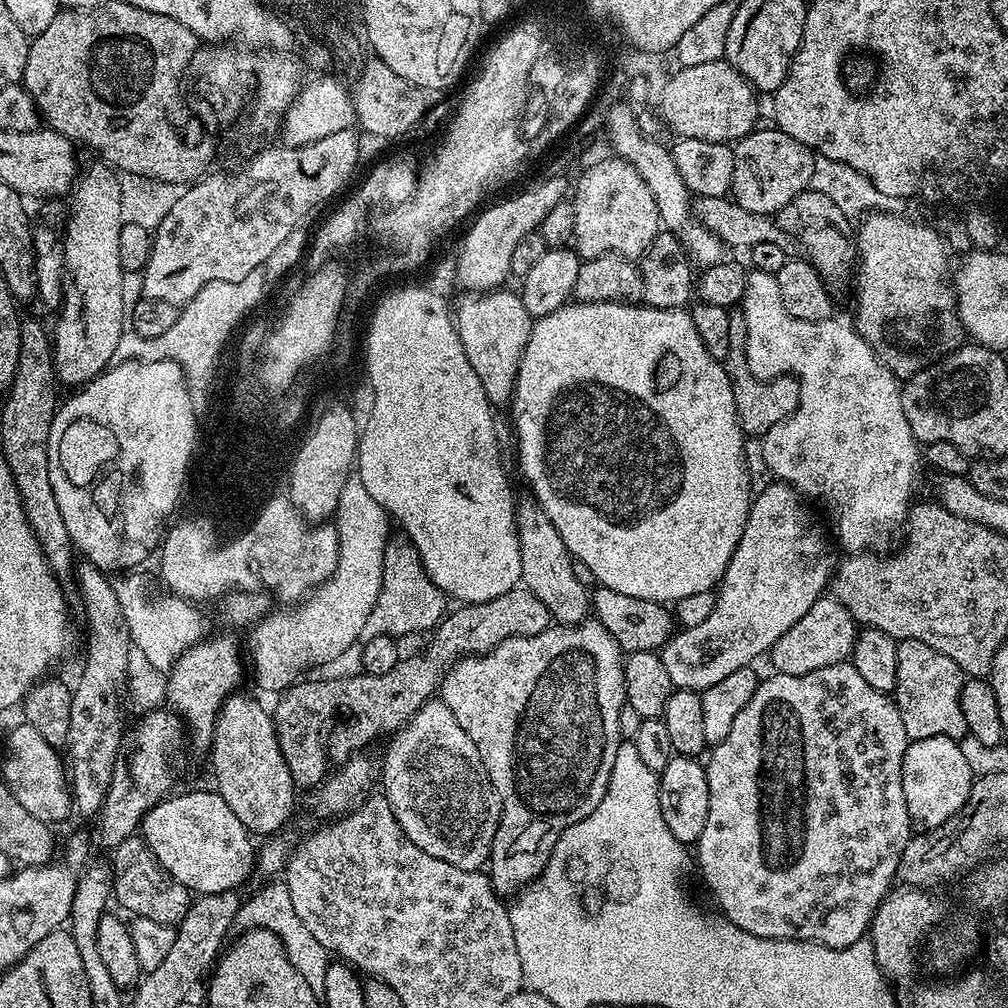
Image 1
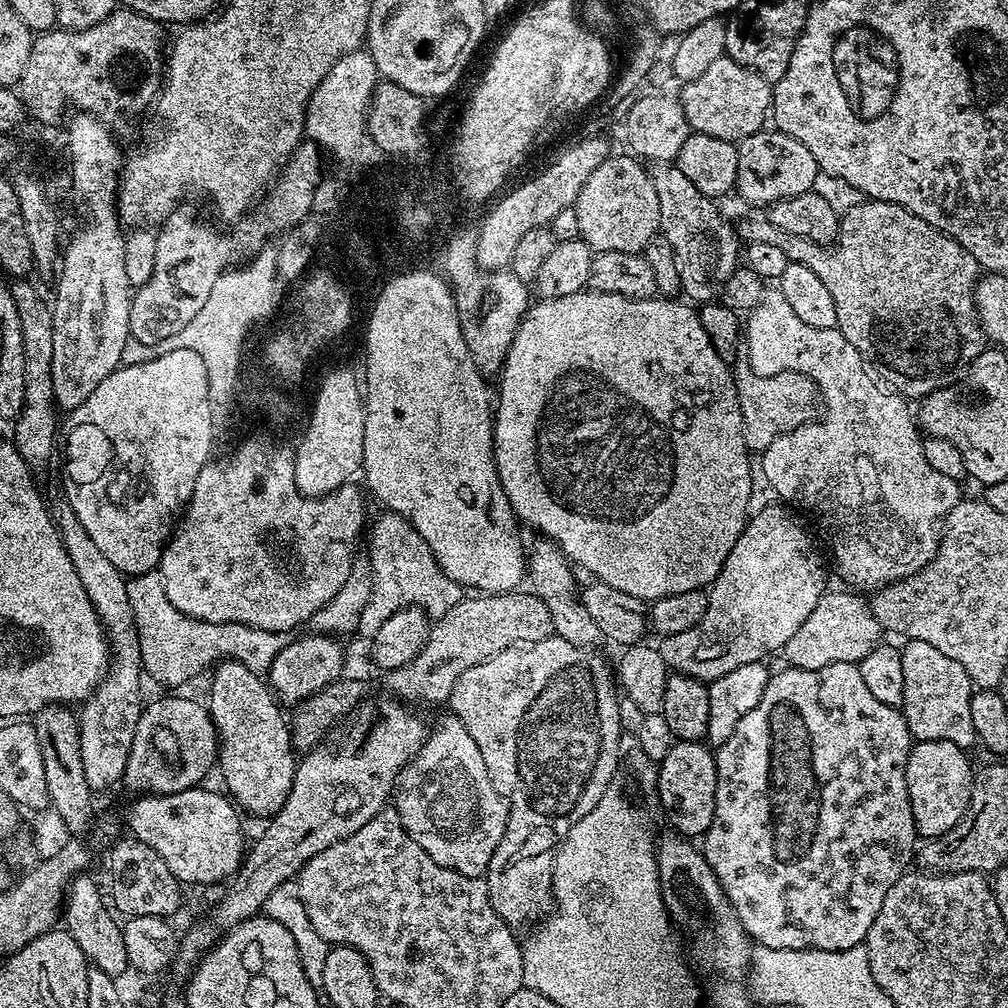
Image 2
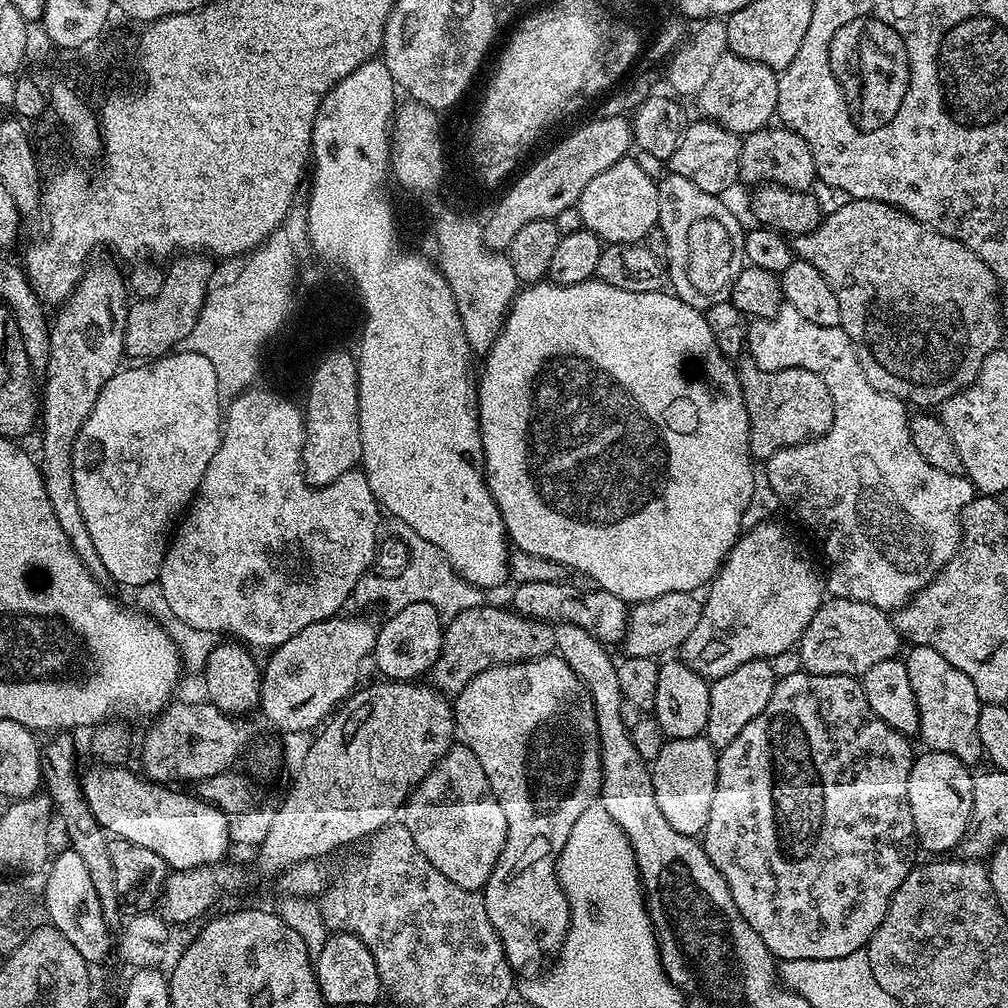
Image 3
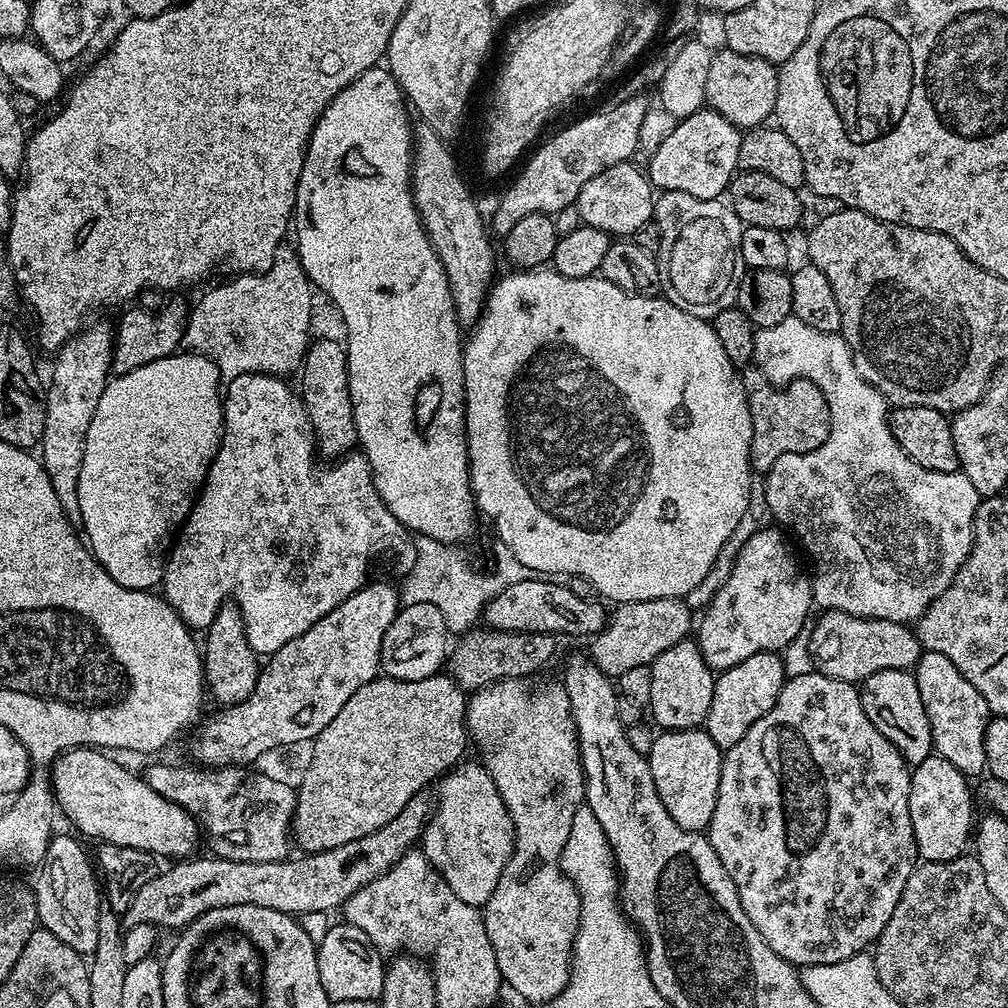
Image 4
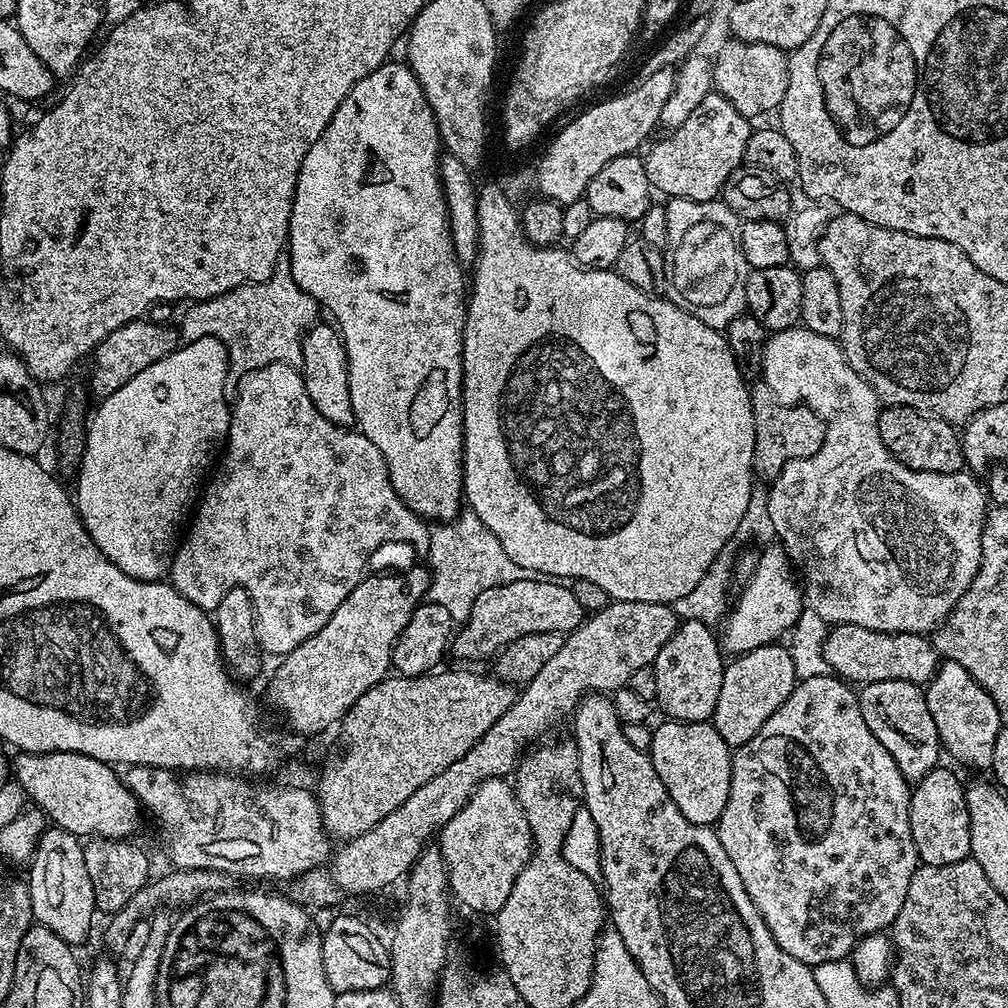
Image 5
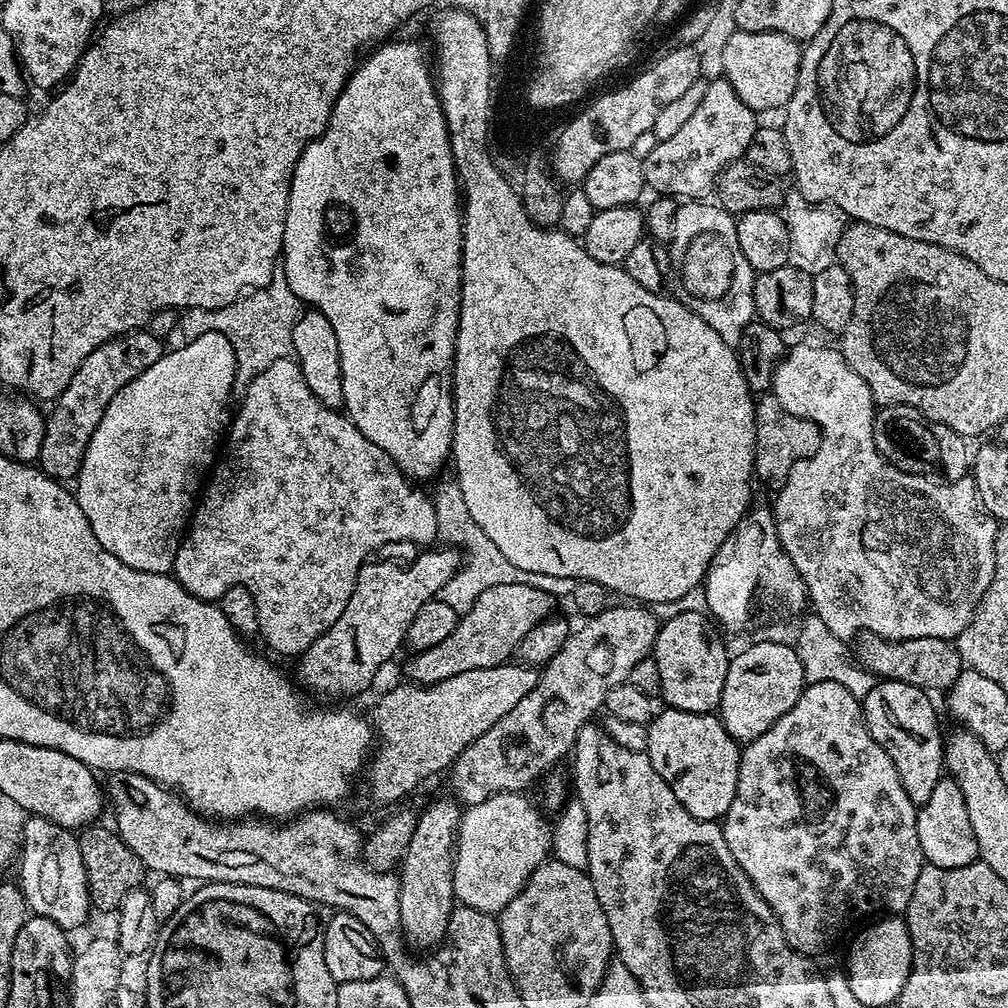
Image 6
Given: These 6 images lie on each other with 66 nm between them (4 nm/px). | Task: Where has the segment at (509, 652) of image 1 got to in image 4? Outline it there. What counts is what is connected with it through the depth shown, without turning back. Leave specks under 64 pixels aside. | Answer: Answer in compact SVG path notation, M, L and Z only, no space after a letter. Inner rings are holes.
M505 678L494 680L473 691L466 700L466 727L468 735L484 751L482 763L490 778L494 778L494 786L498 786L498 794L506 806L506 810L512 819L514 839L512 842L512 856L506 862L502 874L498 878L498 886L492 891L488 903L483 905L484 925L486 932L490 934L490 940L494 946L494 952L498 958L500 974L505 985L508 984L524 1000L532 1004L543 1005L563 990L568 984L568 974L572 971L572 943L576 932L580 928L580 899L578 890L564 876L560 868L560 855L566 846L566 838L570 838L570 826L574 822L574 814L586 800L586 777L584 774L584 761L580 754L580 737L576 735L576 719L572 716L572 703L568 697L568 689L563 683L548 684L535 692L532 689L533 681L528 678Z

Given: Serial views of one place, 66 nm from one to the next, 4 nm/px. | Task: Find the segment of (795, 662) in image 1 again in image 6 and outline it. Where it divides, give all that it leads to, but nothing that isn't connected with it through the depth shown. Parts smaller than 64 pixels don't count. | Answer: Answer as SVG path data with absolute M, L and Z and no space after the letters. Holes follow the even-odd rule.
M862 632L855 637L854 660L877 678L910 682L925 690L951 688L962 671L962 661L955 643L942 638L910 638L909 640L886 640L876 634Z

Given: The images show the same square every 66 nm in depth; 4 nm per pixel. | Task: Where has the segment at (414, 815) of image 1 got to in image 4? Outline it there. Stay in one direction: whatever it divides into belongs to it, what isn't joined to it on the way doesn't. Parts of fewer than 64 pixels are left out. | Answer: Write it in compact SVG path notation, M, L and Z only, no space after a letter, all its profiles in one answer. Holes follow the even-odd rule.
M457 763L438 781L440 801L437 802L436 808L434 804L434 811L429 815L422 829L422 851L424 857L432 863L433 868L450 886L450 890L458 894L458 898L462 898L464 902L483 906L488 903L492 891L498 886L498 878L512 856L514 833L512 819L498 794L498 786L494 786L494 778L490 778L483 763L464 763Z

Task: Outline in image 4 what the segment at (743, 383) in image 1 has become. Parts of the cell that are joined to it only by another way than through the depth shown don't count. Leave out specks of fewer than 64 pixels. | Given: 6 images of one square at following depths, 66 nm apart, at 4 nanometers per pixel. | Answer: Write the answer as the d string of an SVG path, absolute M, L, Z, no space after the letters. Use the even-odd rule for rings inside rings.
M755 366L745 367L742 379L752 419L750 458L757 473L767 474L774 462L782 458L782 454L809 452L826 442L832 429L832 415L817 384L809 380L794 380L777 386L767 380Z

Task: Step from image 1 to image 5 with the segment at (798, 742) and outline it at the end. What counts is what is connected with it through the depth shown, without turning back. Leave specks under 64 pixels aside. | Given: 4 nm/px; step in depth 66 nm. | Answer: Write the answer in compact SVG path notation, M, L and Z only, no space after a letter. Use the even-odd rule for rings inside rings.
M827 674L801 679L794 686L790 698L766 718L762 730L750 738L742 747L732 754L732 773L730 774L730 798L726 798L726 810L722 810L720 819L715 825L718 838L730 862L734 862L734 870L738 870L738 878L742 878L742 886L746 886L746 894L750 894L750 902L758 906L758 914L766 922L774 942L786 950L793 958L803 964L818 965L826 962L842 960L852 955L852 949L867 936L874 936L891 929L898 918L898 910L902 910L902 902L906 902L906 890L910 890L910 878L914 878L918 867L918 857L914 846L914 834L910 834L910 802L912 794L909 781L905 780L902 770L890 758L890 750L870 734L870 726L866 726L866 718L862 718L860 697L841 677Z

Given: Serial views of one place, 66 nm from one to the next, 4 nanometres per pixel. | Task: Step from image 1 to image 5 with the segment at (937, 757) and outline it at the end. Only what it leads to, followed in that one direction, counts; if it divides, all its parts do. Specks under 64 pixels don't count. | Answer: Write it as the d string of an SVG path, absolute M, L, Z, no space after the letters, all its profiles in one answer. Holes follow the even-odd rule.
M937 766L915 783L911 789L910 834L914 834L914 846L920 864L950 866L971 857L970 814L964 797L965 785L945 766Z

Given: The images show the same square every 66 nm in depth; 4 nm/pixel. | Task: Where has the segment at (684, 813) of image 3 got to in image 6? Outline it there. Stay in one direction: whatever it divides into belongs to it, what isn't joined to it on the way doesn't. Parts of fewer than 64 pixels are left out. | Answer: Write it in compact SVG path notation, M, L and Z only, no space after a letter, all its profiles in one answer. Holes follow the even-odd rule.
M670 707L663 711L657 711L648 725L646 754L654 770L662 774L670 790L674 790L674 798L694 818L719 821L730 810L730 802L734 802L741 745L724 729L719 715Z

